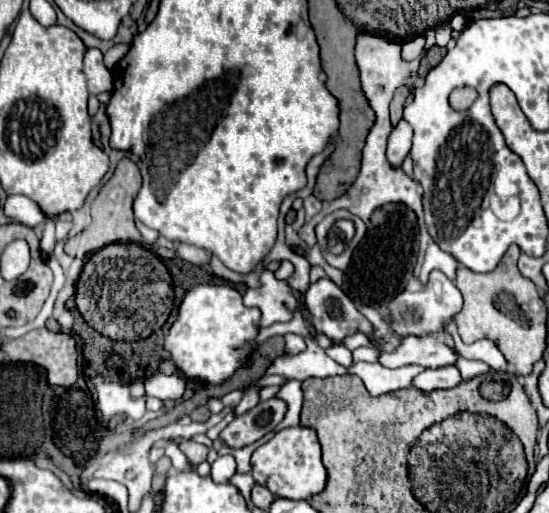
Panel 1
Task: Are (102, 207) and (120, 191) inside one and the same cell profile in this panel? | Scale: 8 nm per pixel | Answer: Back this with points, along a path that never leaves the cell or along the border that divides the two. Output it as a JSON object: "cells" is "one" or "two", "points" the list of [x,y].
{"cells":"one","points":[[110,196]]}

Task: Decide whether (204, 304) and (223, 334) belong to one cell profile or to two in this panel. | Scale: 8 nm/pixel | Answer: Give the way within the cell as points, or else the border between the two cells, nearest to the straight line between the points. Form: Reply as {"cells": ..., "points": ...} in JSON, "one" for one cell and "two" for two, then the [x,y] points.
{"cells":"one","points":[[218,317]]}

